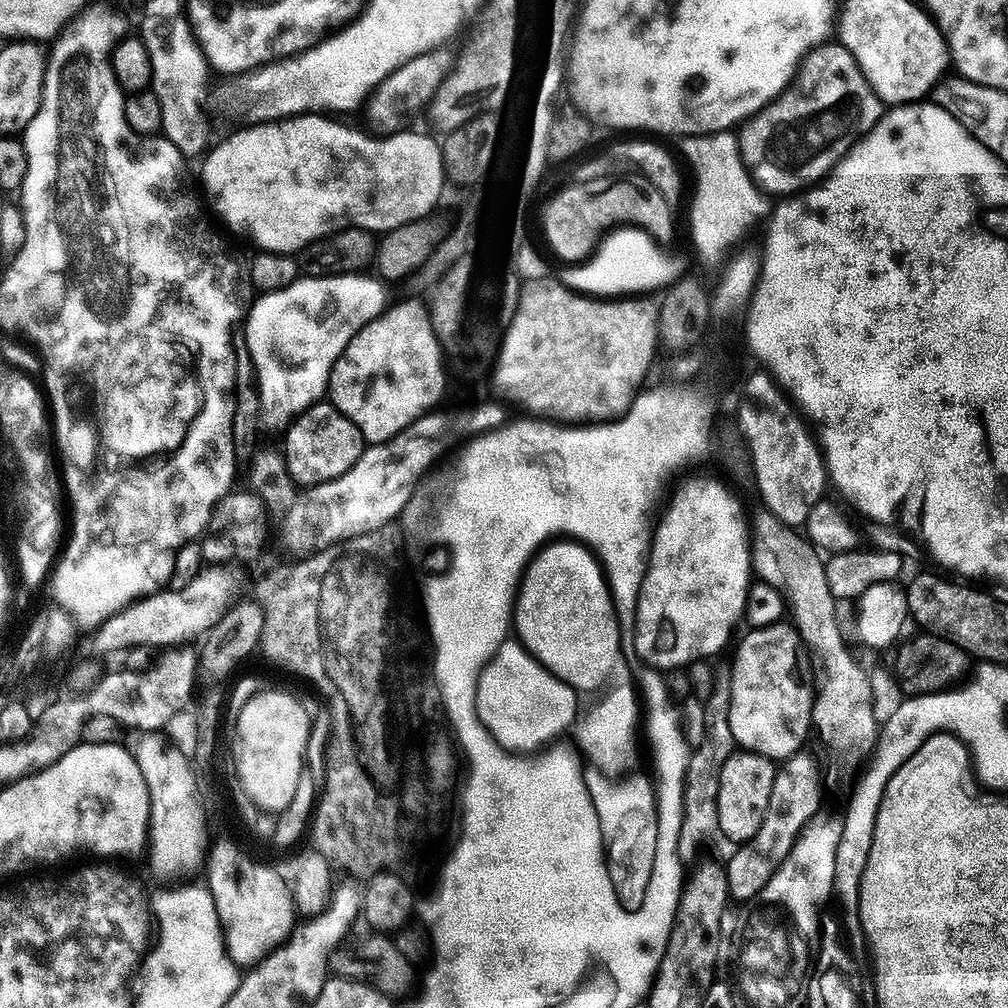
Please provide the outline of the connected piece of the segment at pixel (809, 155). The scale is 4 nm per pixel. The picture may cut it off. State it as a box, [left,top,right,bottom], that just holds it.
[742,42,886,194]

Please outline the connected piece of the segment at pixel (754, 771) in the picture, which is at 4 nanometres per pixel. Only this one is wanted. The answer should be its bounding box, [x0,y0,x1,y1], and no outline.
[717,750,777,845]

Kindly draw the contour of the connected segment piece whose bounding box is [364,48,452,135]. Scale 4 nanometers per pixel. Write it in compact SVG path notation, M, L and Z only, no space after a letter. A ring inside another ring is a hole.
M435 48L422 55L416 55L407 60L402 66L396 68L382 83L371 93L364 104L366 110L367 129L375 135L391 135L399 131L409 112L416 111L427 105L432 99L438 86L445 78L445 74L450 71L452 66L452 56L442 50Z

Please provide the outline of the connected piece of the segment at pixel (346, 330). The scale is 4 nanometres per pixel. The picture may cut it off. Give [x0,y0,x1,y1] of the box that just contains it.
[244,273,388,429]

